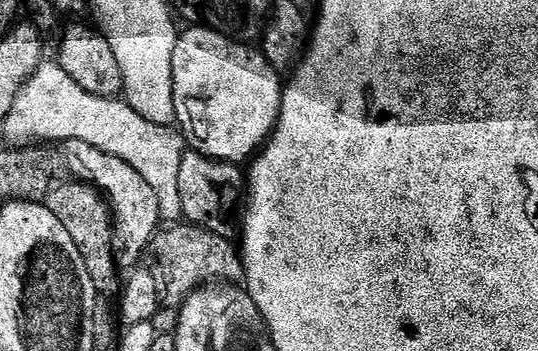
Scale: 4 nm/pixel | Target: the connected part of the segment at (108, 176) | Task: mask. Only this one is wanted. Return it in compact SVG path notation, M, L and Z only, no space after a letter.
M69 140L66 144L66 152L92 175L91 183L103 193L114 213L116 267L120 270L135 269L141 263L140 255L147 248L149 251L162 224L158 194L154 194L150 182L146 182L146 178L142 178L142 174L138 174L138 170L134 170L134 166L122 162L116 156L98 150L90 142Z

